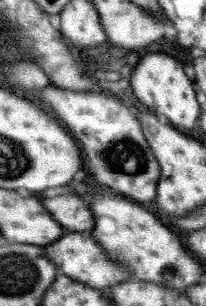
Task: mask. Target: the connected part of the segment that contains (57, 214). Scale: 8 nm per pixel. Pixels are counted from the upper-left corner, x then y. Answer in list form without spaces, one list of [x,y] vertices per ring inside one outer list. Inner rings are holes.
[[[59,195],[43,201],[43,207],[65,231],[90,231],[94,226],[87,201],[77,195]]]

